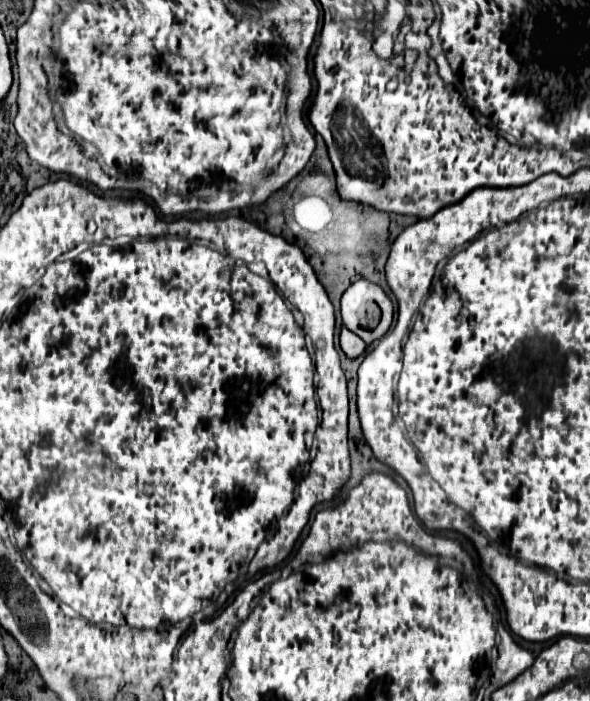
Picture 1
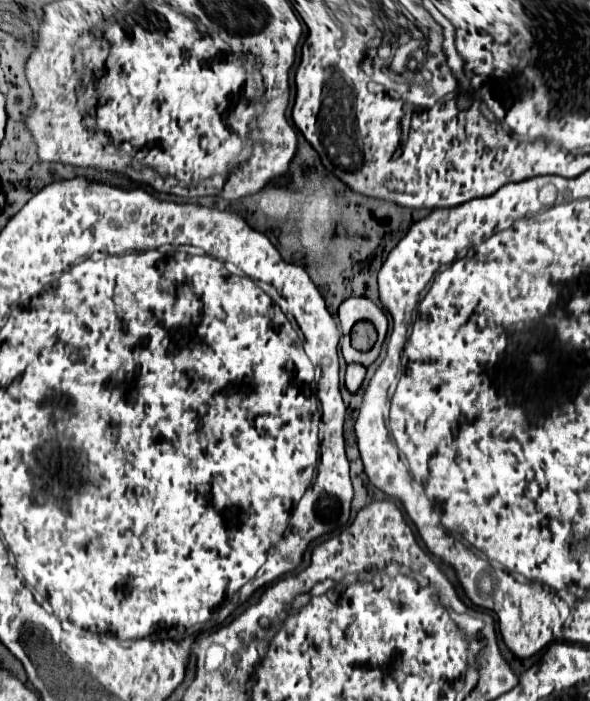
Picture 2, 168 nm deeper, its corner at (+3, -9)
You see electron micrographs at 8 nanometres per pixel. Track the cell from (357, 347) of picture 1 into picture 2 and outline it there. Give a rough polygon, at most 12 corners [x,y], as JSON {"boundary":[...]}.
{"boundary":[[347,365],[345,387],[357,393],[365,379],[363,365]]}

